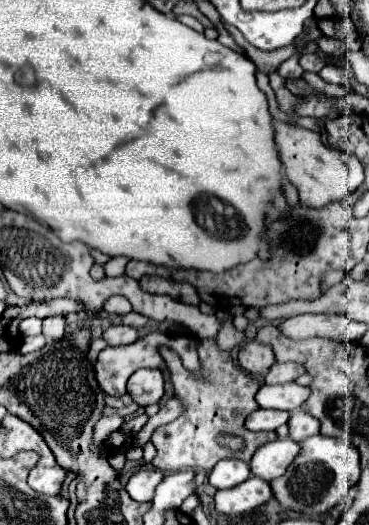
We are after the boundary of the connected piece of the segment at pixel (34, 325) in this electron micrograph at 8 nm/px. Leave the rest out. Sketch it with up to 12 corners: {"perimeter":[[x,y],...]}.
{"perimeter":[[23,319],[19,325],[21,335],[39,335],[41,319]]}

